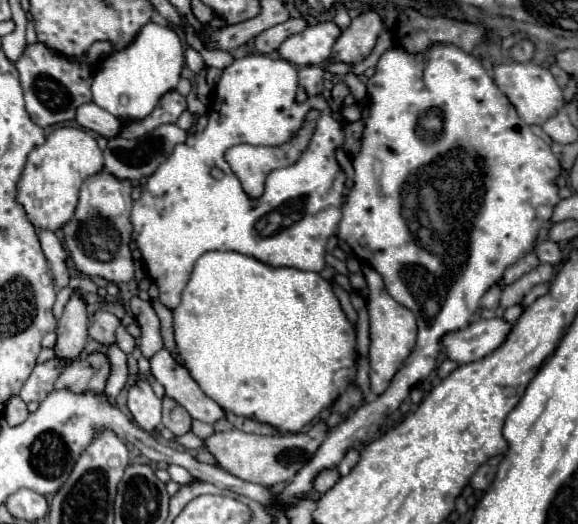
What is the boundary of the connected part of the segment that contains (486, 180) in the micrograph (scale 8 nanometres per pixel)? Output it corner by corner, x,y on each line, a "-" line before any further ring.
450,45
450,61
460,69
464,67
466,77
466,95
452,95
450,107
434,107
430,101
422,81
428,59
428,55
410,55
404,49
392,47
380,57
374,77
368,79
368,119
364,121
362,147
352,159
352,167
356,167
356,183
344,195
342,221
338,225
338,239
346,241
358,259
378,271
384,279
386,291
414,313
418,321
418,341
402,369
394,375
386,393
376,401
364,403
346,421
332,429
316,455
288,485
284,485
276,495
282,505
300,505
304,497
312,495
310,487
320,471
336,467
346,451
358,449
374,437
380,423
408,397
410,387
426,379
436,369
436,361
442,351
440,339
446,333
466,329
470,317
480,307
480,299
502,279
506,267
514,265
534,249
538,231
550,221
554,205
560,201
558,187
554,183
560,175
560,163
552,155
550,145
536,137
516,115
514,105
510,105
508,97
494,85
478,59

